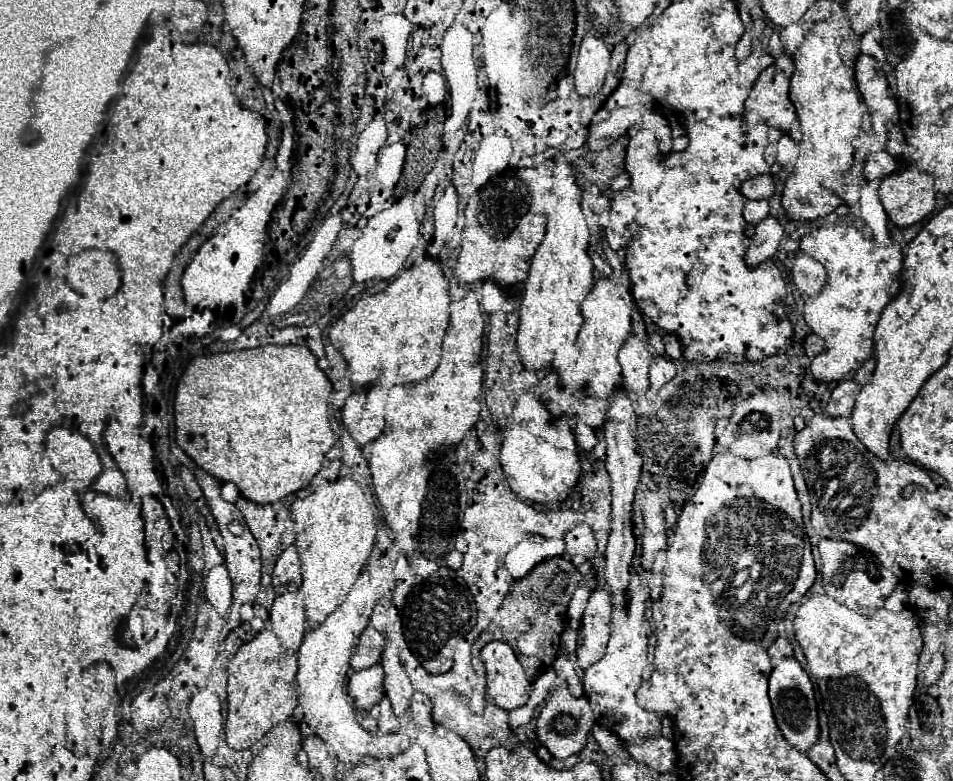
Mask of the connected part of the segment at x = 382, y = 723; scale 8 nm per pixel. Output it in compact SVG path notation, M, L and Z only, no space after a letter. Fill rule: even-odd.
M382 695L378 699L378 731L380 733L394 733L398 729L398 719L394 717L388 699Z

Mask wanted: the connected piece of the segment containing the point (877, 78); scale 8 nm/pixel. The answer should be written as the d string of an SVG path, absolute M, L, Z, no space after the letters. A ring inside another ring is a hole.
M866 53L858 55L854 79L870 111L876 111L880 115L890 115L896 111L894 99L888 93L884 71L880 71L880 65L872 55Z

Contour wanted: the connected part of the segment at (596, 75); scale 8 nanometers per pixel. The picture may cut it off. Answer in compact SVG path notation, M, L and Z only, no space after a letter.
M586 35L580 43L578 67L574 73L576 91L582 97L596 95L602 89L608 65L610 65L610 49L604 45L602 39Z

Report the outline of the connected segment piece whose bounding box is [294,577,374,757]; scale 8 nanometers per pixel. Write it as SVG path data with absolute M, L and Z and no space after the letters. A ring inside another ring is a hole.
M358 577L352 585L348 597L332 611L322 623L310 627L304 633L302 645L298 649L298 671L296 689L300 693L302 721L312 727L312 731L334 751L334 753L354 753L370 755L372 735L364 731L352 711L352 699L344 693L348 659L356 647L356 633L368 625L368 615L374 607L374 587L366 577Z

